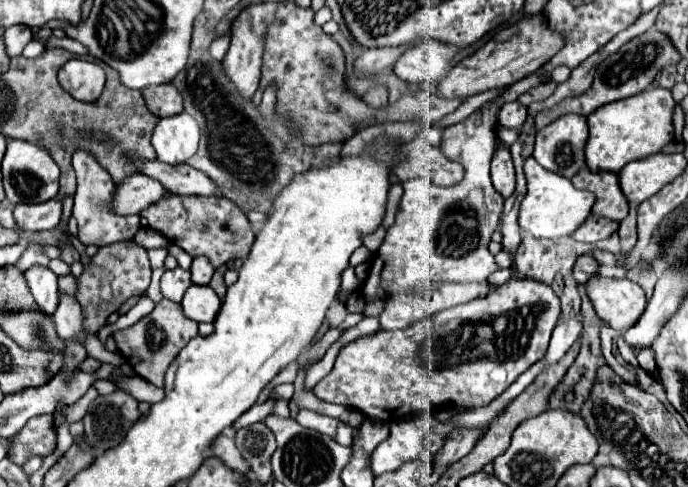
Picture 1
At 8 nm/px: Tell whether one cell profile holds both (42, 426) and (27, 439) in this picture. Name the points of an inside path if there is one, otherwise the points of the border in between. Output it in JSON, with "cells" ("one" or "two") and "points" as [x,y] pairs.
{"cells":"one","points":[[30,437]]}

